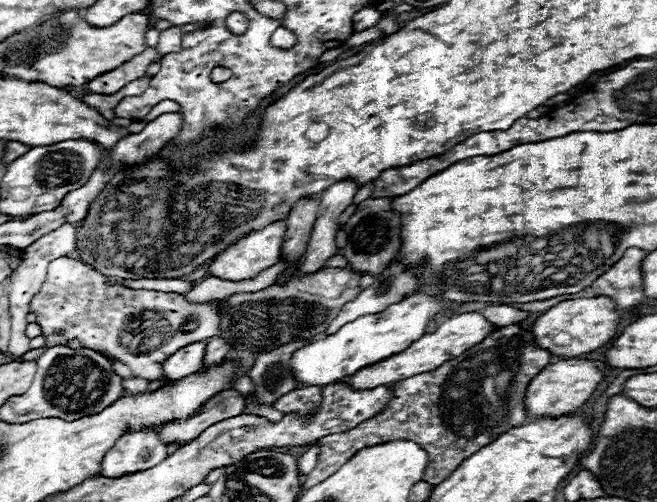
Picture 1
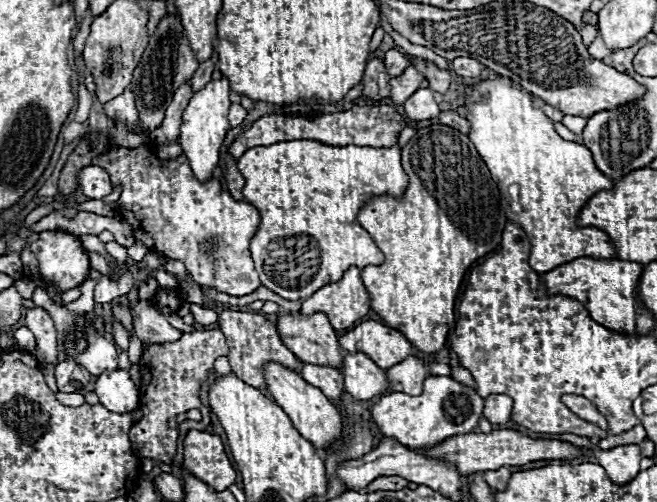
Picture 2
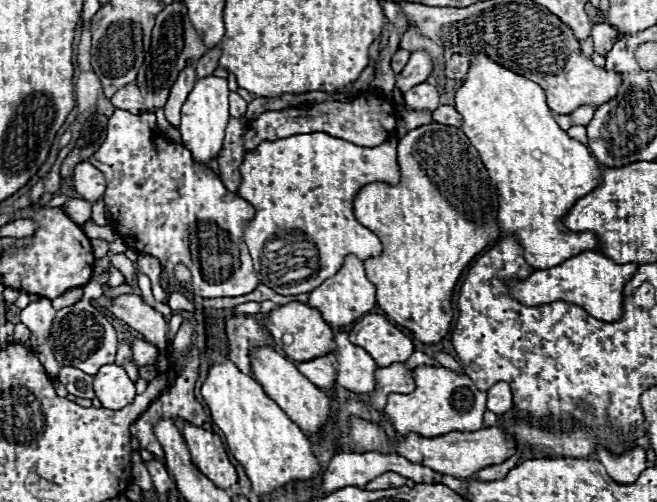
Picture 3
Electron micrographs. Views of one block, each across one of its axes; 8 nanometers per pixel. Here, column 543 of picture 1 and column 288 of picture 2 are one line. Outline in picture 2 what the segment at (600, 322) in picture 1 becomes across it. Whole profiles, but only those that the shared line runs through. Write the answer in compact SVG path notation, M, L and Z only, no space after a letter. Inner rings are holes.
M284 314L278 318L282 342L306 364L332 366L342 370L342 352L336 330L330 326L324 314Z

